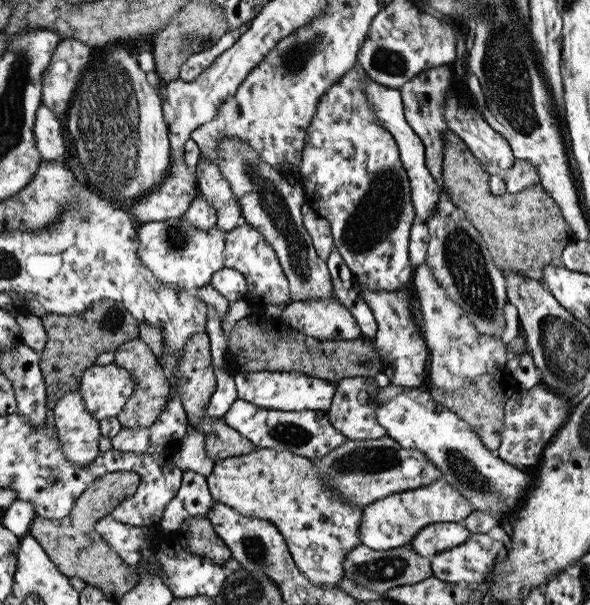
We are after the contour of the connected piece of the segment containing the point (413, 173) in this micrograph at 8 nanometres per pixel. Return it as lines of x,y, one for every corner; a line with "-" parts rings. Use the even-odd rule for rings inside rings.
369,83
367,85
367,97
371,99
371,103
375,103
375,111
377,111
377,117
381,119
383,127
387,127
387,131
391,131
393,137
395,137
395,141
399,143
399,151
403,153
403,169
407,169
407,177
411,177
411,201
415,201
417,219
421,223
427,223
431,219
431,215
433,215
435,205
437,205
437,197
439,197
441,185
437,185
435,179
425,169
425,147
423,147
423,139
409,127
409,123
405,119
401,91
399,89
385,87
385,85
379,85
379,83

